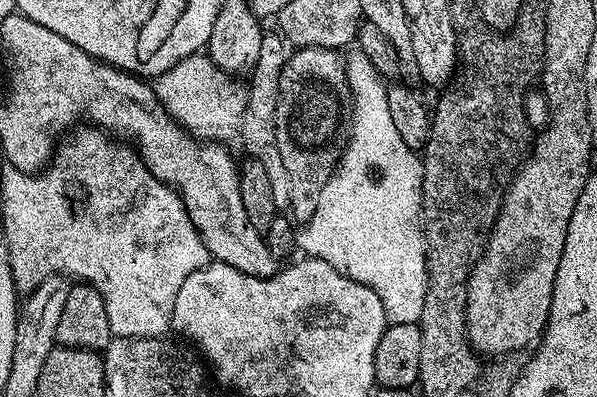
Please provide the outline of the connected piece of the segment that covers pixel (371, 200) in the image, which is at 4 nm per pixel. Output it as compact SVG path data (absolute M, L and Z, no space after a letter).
M359 49L353 50L352 56L347 56L346 66L348 84L352 90L352 121L348 147L330 181L326 181L322 206L318 212L318 258L326 261L326 265L334 265L338 273L374 289L392 323L419 323L428 292L428 261L422 230L424 165L421 156L406 147L390 119L385 76L374 67L370 57L366 57Z

